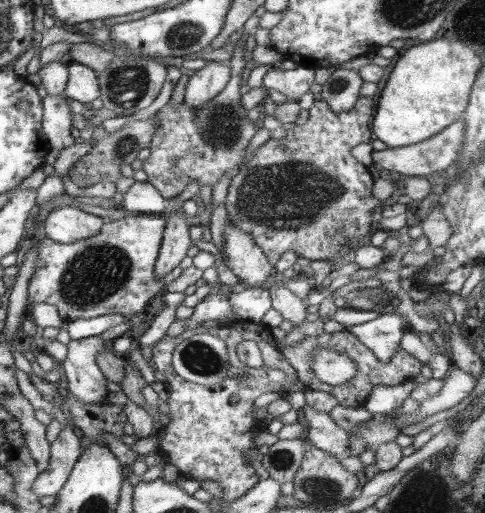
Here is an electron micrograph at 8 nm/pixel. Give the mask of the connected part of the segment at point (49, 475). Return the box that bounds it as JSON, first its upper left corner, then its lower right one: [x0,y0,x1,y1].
[32,424,87,496]

